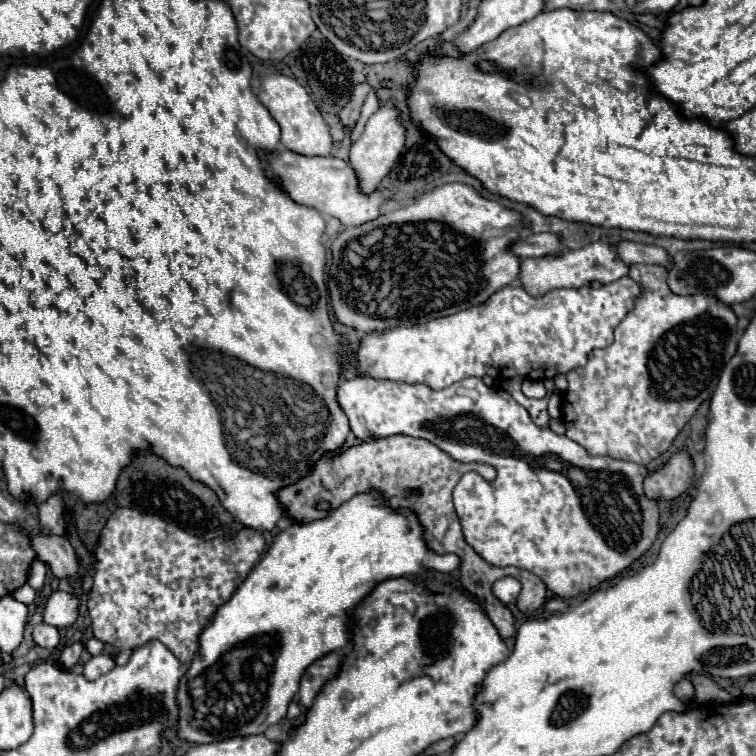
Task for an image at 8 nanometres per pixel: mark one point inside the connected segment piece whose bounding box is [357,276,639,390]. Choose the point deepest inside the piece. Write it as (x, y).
(539, 338)

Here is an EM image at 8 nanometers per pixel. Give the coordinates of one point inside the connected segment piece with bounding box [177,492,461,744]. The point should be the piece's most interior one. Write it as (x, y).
(292, 609)

